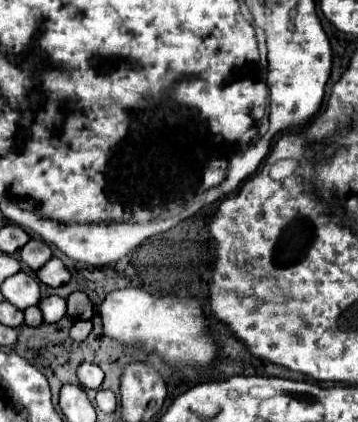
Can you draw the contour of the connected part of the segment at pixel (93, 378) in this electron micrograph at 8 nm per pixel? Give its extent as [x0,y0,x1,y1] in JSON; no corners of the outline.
[78,364,104,390]

